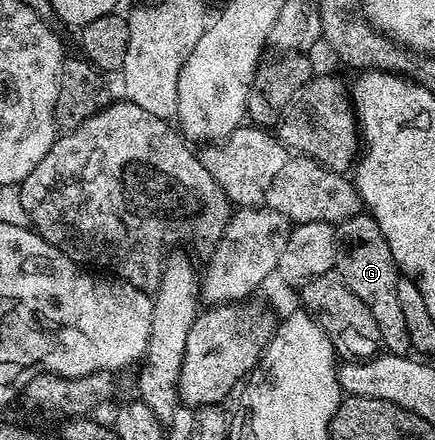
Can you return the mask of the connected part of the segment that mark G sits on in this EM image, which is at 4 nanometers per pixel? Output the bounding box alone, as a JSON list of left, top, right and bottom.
[336,212,413,355]

